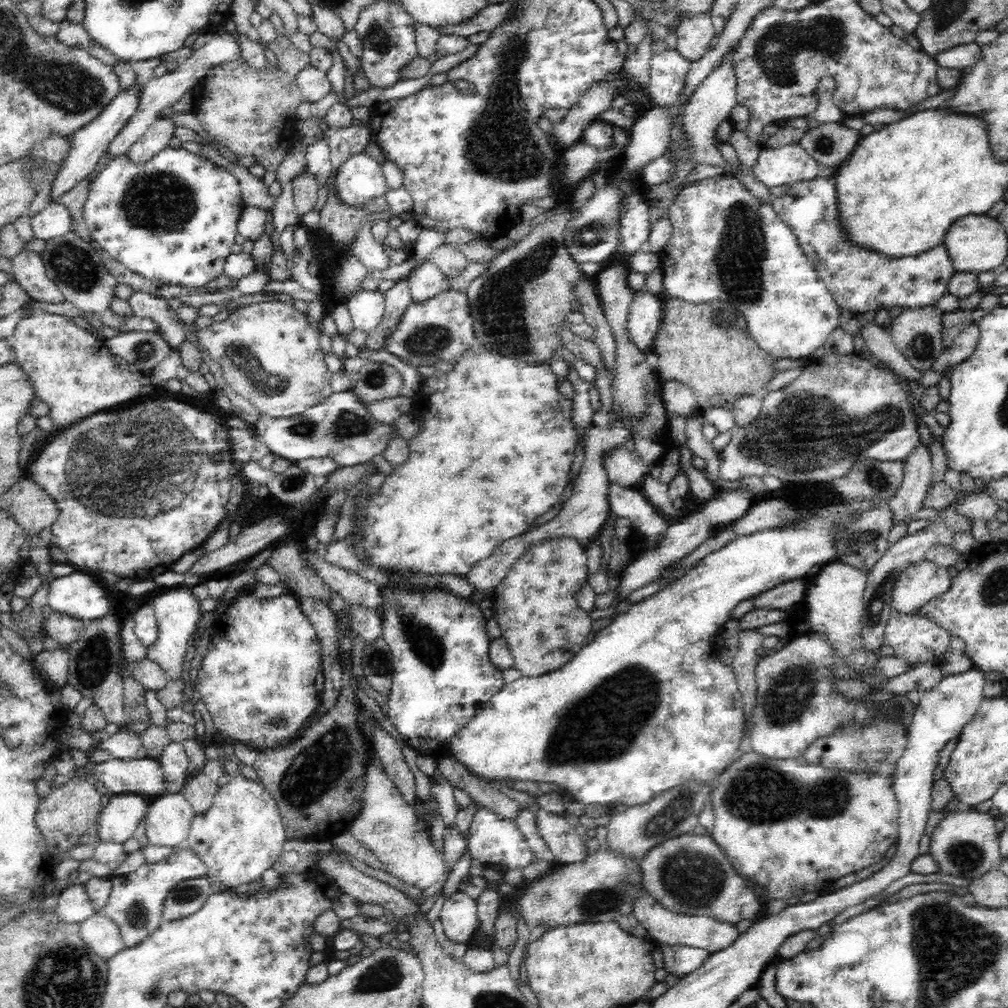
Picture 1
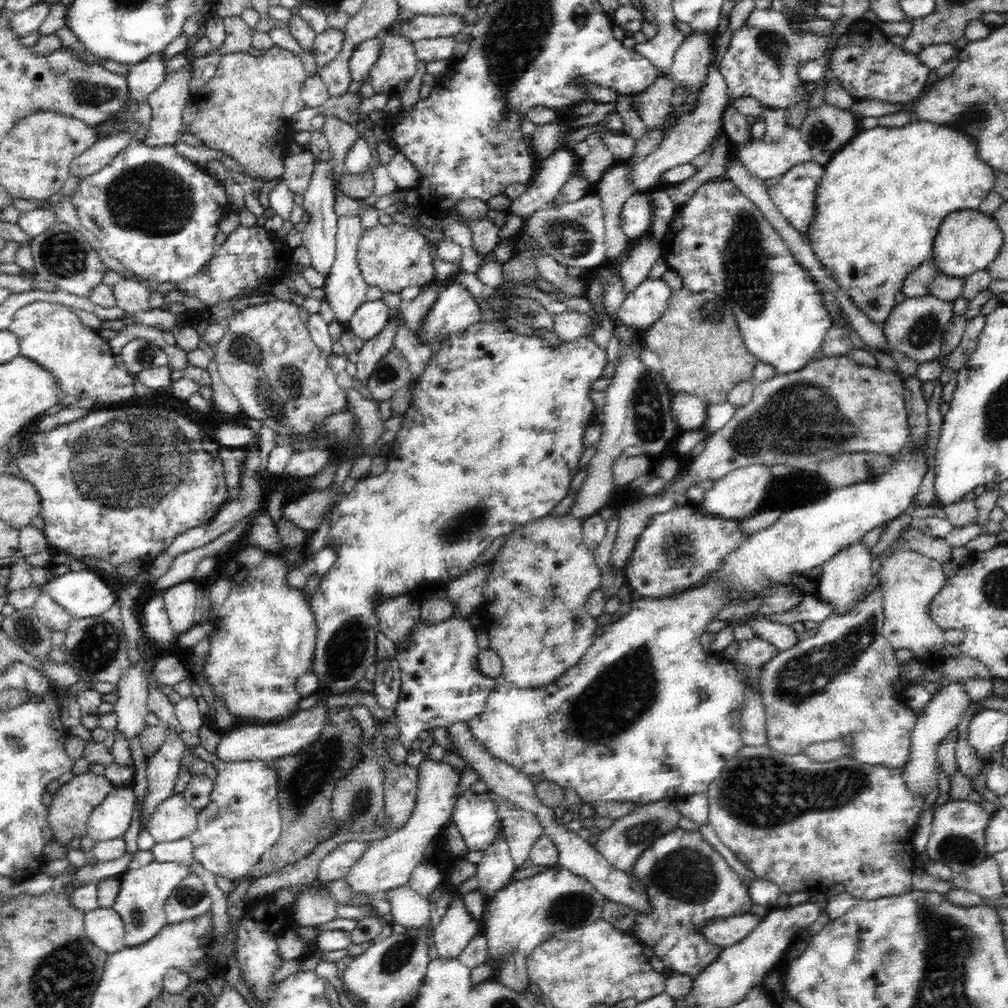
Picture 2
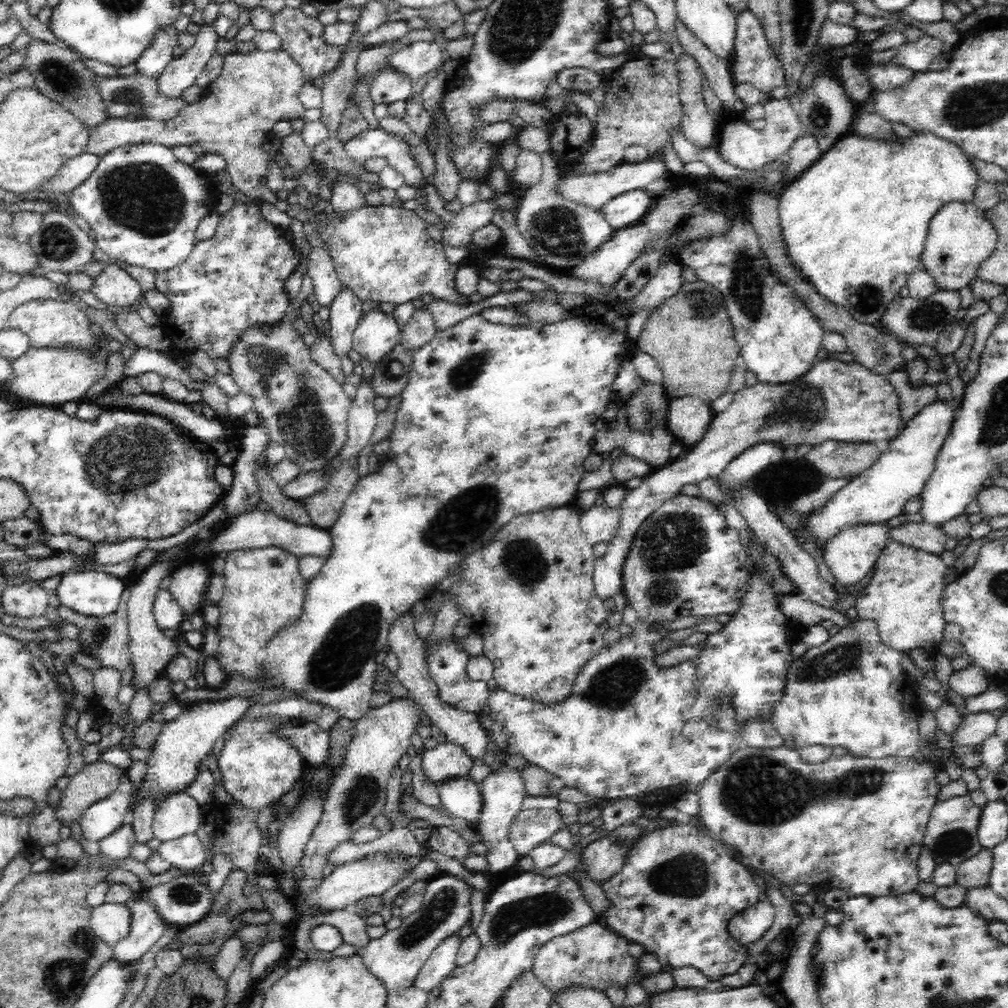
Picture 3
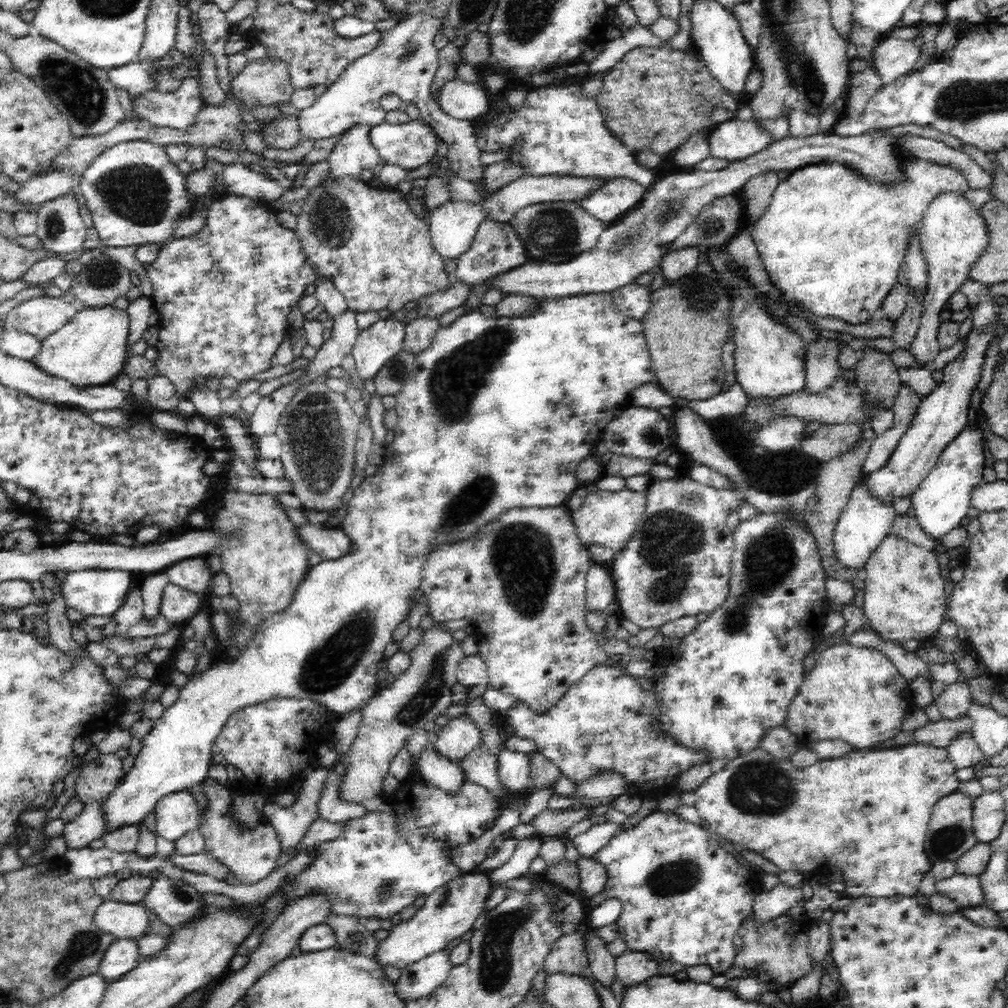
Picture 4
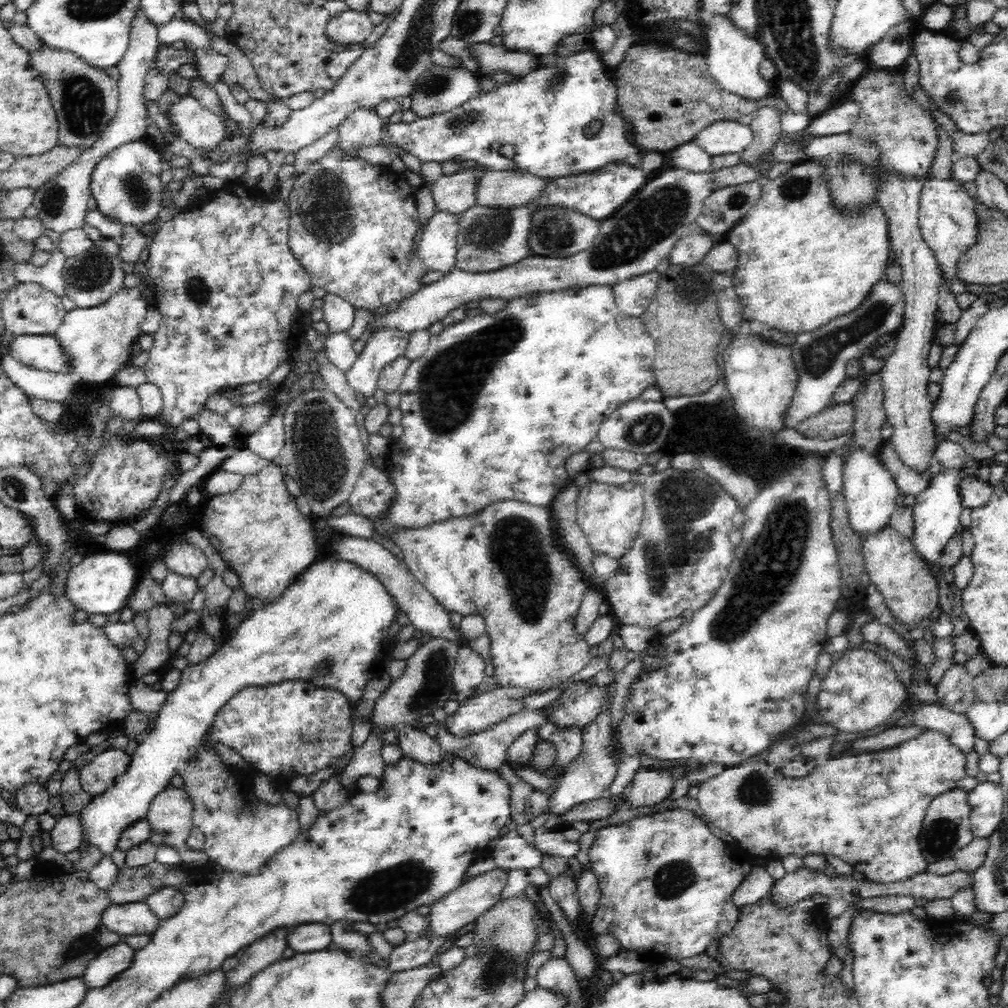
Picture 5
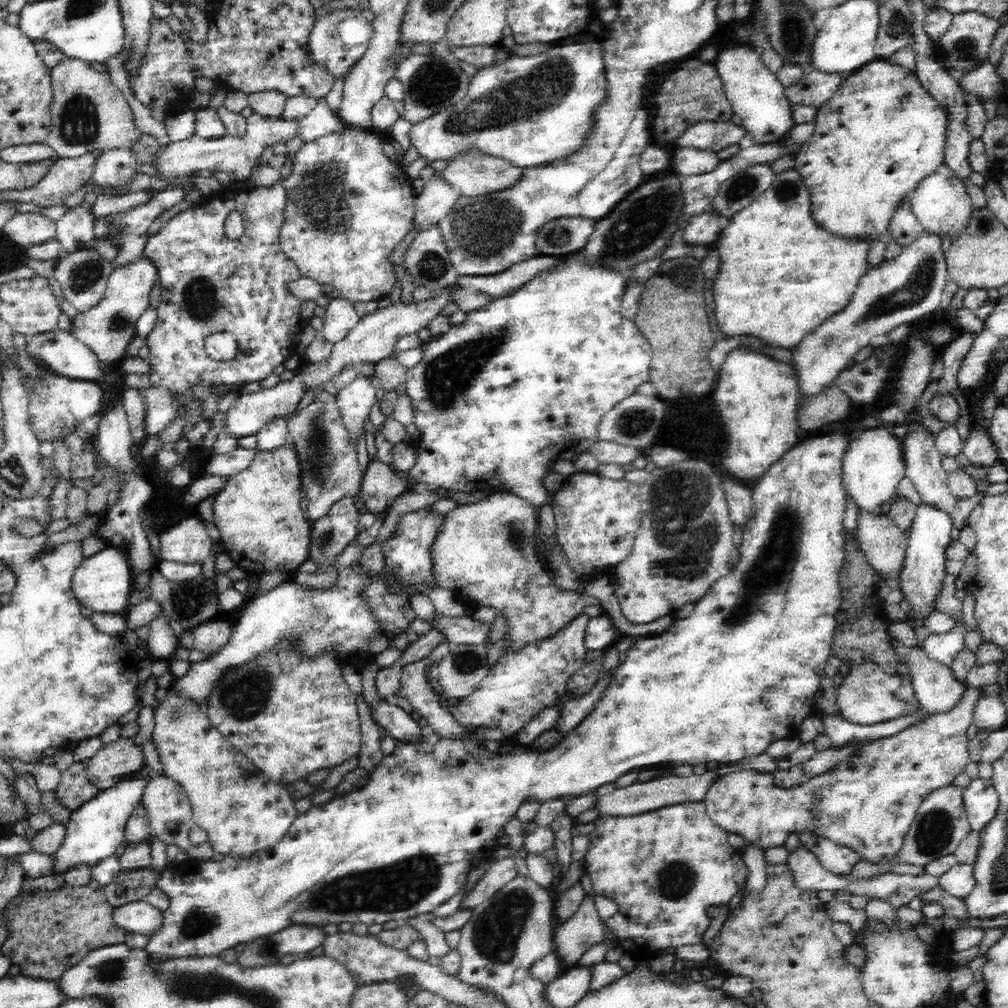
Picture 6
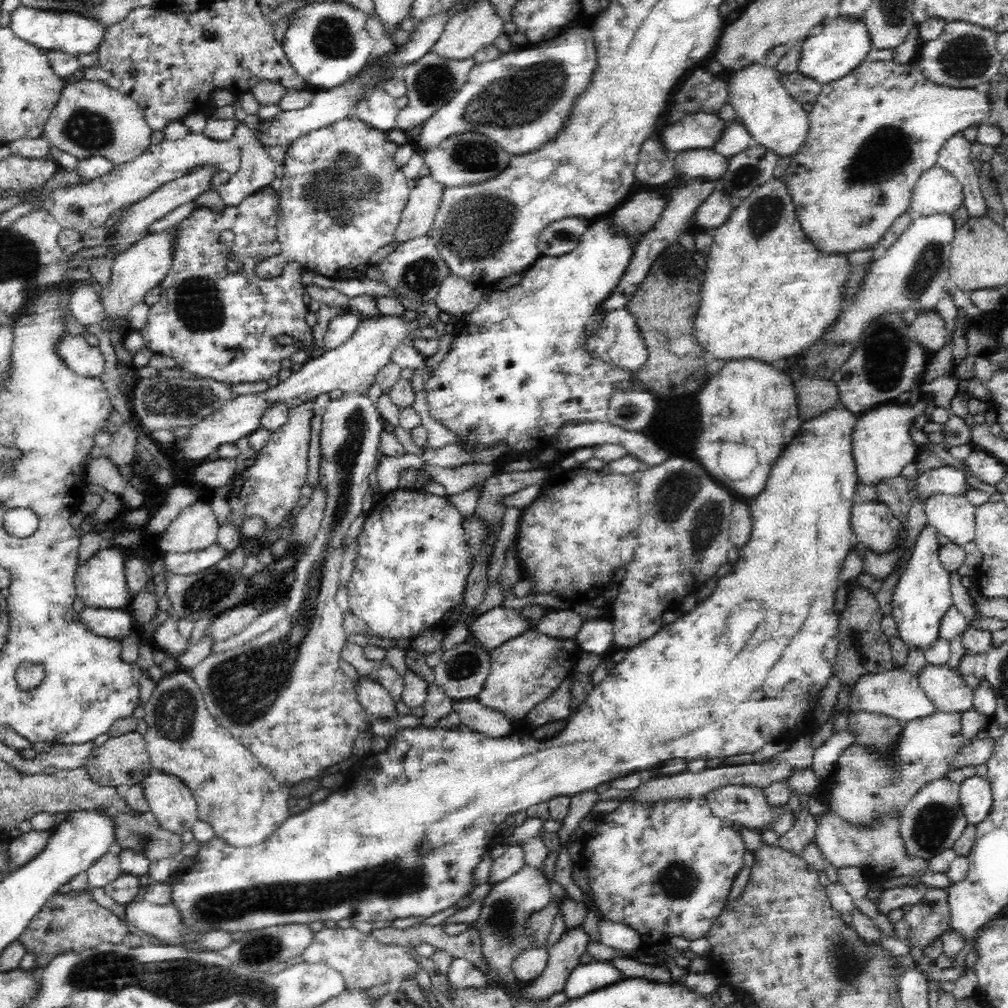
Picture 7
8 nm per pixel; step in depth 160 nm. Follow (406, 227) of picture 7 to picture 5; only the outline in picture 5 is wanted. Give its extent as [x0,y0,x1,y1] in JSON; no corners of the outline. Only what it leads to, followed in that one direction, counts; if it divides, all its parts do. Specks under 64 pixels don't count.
[426,167,480,215]

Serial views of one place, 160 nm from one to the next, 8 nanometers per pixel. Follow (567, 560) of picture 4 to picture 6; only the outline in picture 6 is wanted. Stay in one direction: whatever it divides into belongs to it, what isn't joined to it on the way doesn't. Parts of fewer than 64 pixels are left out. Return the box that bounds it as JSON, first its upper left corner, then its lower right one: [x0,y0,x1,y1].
[359,460,597,653]

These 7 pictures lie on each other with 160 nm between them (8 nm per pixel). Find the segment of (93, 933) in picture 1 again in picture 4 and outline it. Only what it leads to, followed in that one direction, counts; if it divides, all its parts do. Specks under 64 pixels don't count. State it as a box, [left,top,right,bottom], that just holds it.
[94,900,149,939]

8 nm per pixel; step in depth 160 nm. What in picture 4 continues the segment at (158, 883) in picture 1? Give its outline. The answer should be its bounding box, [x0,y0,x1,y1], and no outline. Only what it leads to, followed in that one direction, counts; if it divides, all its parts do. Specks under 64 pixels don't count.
[98,938,141,982]

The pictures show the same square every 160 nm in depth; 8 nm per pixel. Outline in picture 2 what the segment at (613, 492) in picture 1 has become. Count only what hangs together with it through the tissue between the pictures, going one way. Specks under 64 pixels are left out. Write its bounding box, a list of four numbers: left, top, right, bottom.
[624,506,743,598]

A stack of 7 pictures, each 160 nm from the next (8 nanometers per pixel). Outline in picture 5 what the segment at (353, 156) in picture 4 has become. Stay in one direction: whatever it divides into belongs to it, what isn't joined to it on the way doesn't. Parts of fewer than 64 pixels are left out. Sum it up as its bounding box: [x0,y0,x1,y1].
[337,108,383,152]

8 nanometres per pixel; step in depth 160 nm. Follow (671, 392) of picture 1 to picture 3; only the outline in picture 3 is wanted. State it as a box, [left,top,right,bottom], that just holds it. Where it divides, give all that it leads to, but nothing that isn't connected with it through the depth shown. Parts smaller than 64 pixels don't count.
[667,396,714,448]

